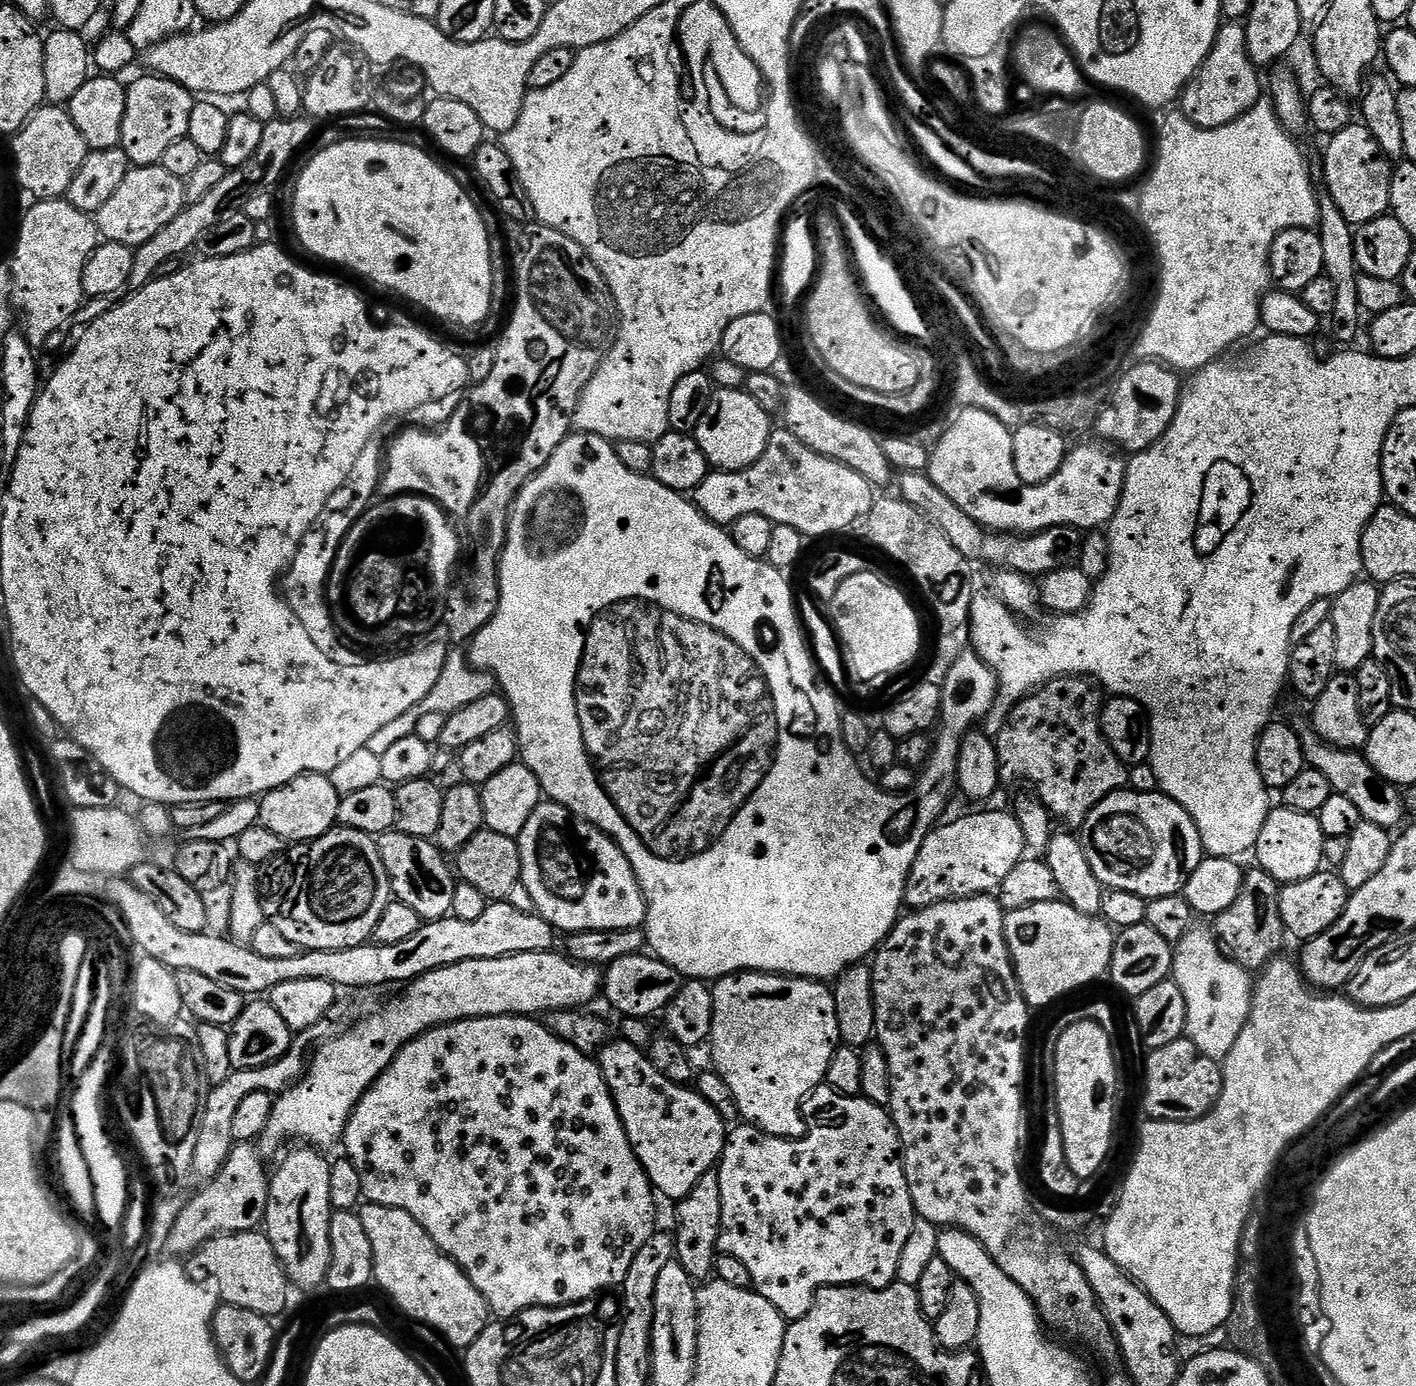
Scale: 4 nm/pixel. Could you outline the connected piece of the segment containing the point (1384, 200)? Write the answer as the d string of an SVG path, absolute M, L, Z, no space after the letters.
M1353 122L1333 135L1326 150L1324 174L1327 193L1342 211L1348 224L1359 226L1374 221L1389 210L1392 164L1378 146L1370 130L1360 122Z

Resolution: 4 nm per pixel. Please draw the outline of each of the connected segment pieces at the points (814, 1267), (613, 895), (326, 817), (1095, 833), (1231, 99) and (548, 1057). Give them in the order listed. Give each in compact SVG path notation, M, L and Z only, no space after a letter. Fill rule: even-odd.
M831 1090L815 1093L816 1105L812 1116L807 1117L807 1131L800 1140L783 1140L777 1136L768 1136L760 1128L740 1126L727 1133L724 1153L720 1155L718 1171L722 1186L722 1226L720 1227L720 1252L731 1252L734 1258L741 1260L750 1270L752 1288L770 1306L774 1306L784 1315L785 1321L791 1322L802 1318L810 1310L822 1288L837 1286L863 1286L865 1288L888 1288L896 1280L898 1262L902 1259L902 1250L910 1239L910 1230L914 1230L916 1207L910 1198L910 1186L906 1182L904 1161L901 1156L900 1135L892 1121L888 1108L880 1108L874 1102L855 1096L839 1096Z
M541 802L534 814L530 814L530 822L526 822L521 830L518 843L522 858L520 882L526 886L526 890L530 890L530 898L534 898L536 915L550 922L557 933L630 930L643 925L648 904L644 901L640 883L630 862L626 862L626 854L622 854L619 846L602 830L580 816L575 816L569 808Z
M310 772L307 776L294 778L290 782L286 782L286 786L278 786L259 797L259 824L266 830L278 834L278 838L282 838L285 842L306 844L310 840L317 840L337 827L336 815L340 798L338 790L334 790L332 781L327 775Z
M1121 790L1110 794L1102 802L1098 802L1098 806L1094 806L1094 810L1084 820L1082 829L1082 839L1084 841L1084 849L1086 850L1086 858L1090 858L1090 870L1094 870L1094 874L1098 874L1098 882L1104 884L1105 889L1111 890L1130 890L1130 894L1138 894L1144 900L1157 900L1158 898L1166 898L1167 896L1179 896L1184 891L1186 882L1190 878L1190 874L1194 874L1194 870L1198 870L1198 866L1206 859L1206 853L1202 846L1202 838L1198 826L1190 818L1190 814L1177 800L1171 800L1169 796L1165 796L1163 792L1157 790L1154 792L1133 792L1131 790Z
M1240 22L1221 23L1215 46L1179 97L1179 111L1199 128L1226 126L1242 118L1262 98L1260 76L1256 72L1259 72L1258 66L1248 53L1245 25Z
M479 1016L476 1020L458 1020L454 1024L442 1024L439 1028L431 1028L429 1032L425 1032L424 1035L417 1036L409 1044L405 1044L403 1050L393 1058L391 1066L366 1089L364 1097L356 1103L356 1109L352 1111L352 1116L348 1119L348 1125L344 1131L342 1148L348 1151L345 1152L347 1159L354 1162L358 1175L362 1178L364 1200L369 1204L406 1210L406 1214L410 1214L410 1218L417 1220L422 1226L422 1230L426 1230L426 1234L430 1234L430 1238L434 1238L437 1246L459 1268L464 1269L464 1272L470 1278L470 1282L474 1282L478 1294L482 1294L482 1298L486 1298L489 1309L495 1315L497 1312L500 1315L497 1317L500 1318L514 1317L520 1312L525 1312L527 1308L563 1308L565 1304L577 1304L583 1300L590 1300L607 1293L609 1290L619 1289L623 1285L626 1274L630 1271L630 1262L634 1262L638 1250L642 1250L643 1244L646 1243L646 1238L650 1238L650 1234L657 1231L658 1228L658 1224L656 1224L657 1197L654 1195L652 1183L648 1181L648 1175L644 1172L644 1168L638 1162L638 1158L630 1146L624 1123L618 1114L614 1098L606 1086L599 1063L589 1053L579 1052L574 1046L562 1042L562 1038L555 1036L550 1029L545 1028L543 1023L536 1018L526 1016Z

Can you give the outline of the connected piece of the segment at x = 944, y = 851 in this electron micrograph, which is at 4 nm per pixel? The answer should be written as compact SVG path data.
M1011 811L972 812L969 816L960 816L949 824L943 824L932 829L932 833L922 842L922 850L918 850L918 858L914 858L914 866L910 870L904 891L904 903L909 909L995 893L1002 886L1002 881L1010 875L1010 870L1014 870L1014 866L1025 859L1026 838L1022 838L1022 826L1018 826Z

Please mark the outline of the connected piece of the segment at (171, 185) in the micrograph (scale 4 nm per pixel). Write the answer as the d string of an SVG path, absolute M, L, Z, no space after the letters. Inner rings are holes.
M153 166L151 168L133 167L118 186L117 192L103 204L102 210L94 213L94 219L101 237L107 242L118 242L134 250L141 244L150 242L166 222L174 222L186 207L184 194L185 181L174 178L170 170Z

